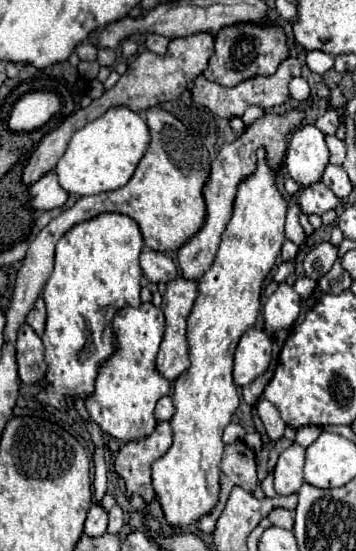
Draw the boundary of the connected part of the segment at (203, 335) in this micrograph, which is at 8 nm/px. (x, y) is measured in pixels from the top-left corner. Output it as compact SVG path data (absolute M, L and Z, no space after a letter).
M265 148L257 150L257 168L253 174L243 178L237 186L237 196L233 202L231 220L221 236L221 244L211 268L203 274L197 286L197 300L187 318L187 346L191 366L173 382L173 404L175 414L171 418L173 428L173 446L153 464L153 488L157 492L157 500L163 506L165 518L171 526L187 526L197 522L203 514L207 514L219 498L219 462L223 456L223 430L231 422L233 412L239 406L237 386L233 384L233 354L239 338L255 324L261 310L261 288L263 280L275 266L275 260L285 242L285 216L287 216L287 200L277 188L275 172L267 164Z

